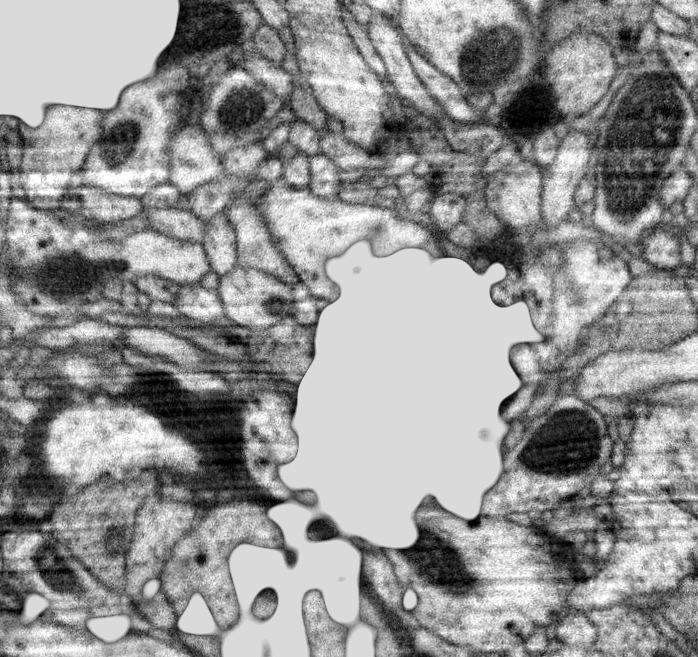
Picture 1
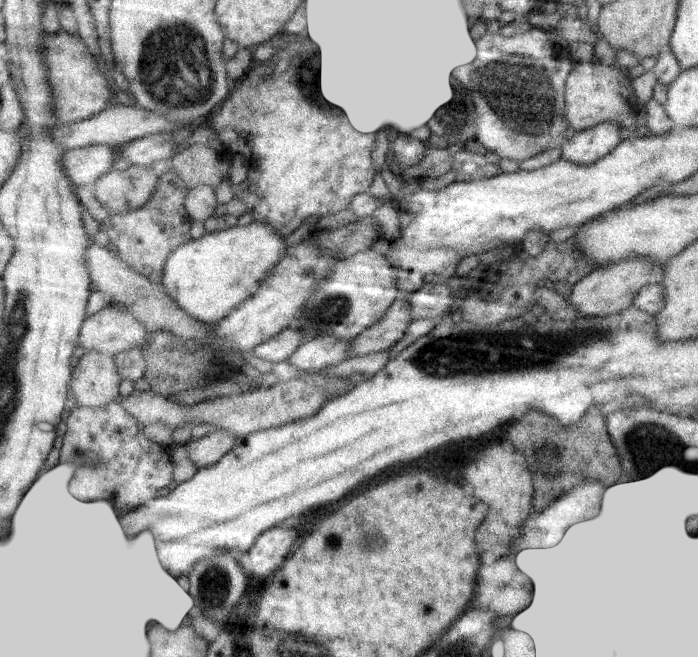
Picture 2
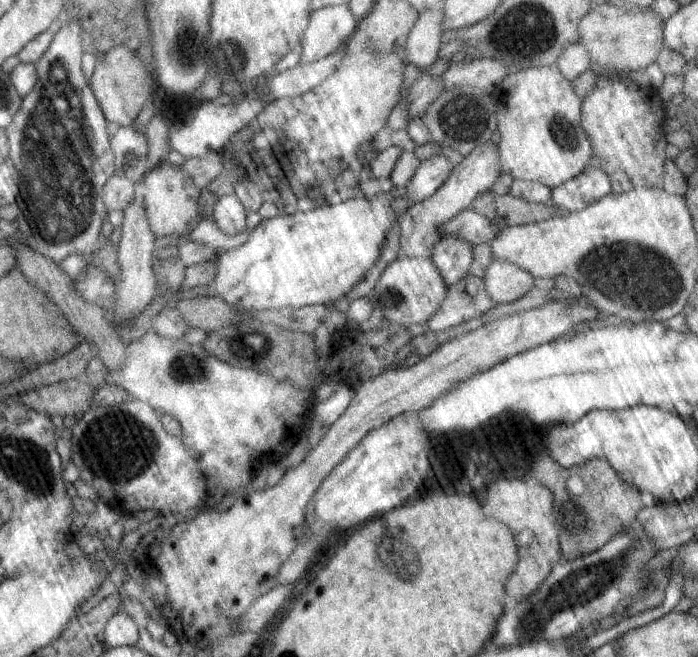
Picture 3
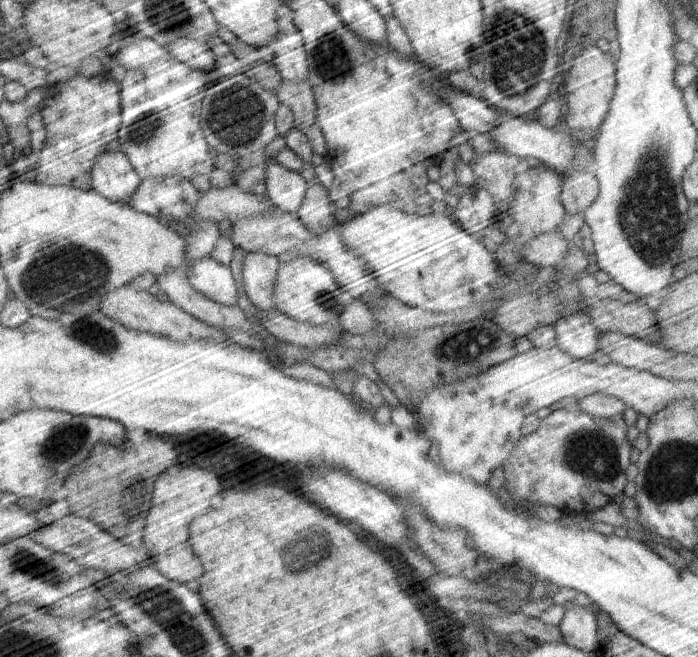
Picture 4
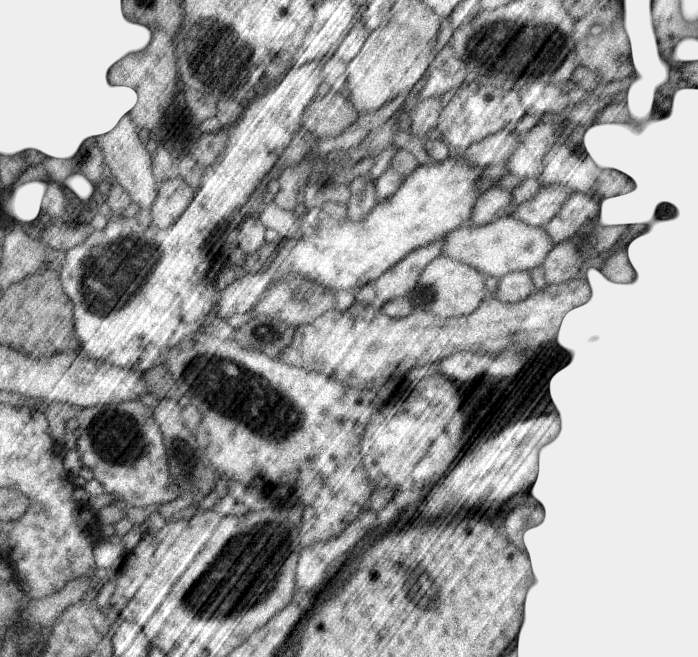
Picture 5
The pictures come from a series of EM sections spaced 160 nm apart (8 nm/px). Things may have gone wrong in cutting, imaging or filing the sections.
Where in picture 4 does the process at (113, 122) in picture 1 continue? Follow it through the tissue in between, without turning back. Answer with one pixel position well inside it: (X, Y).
(161, 133)

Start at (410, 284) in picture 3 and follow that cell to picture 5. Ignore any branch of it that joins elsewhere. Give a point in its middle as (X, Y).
(447, 288)

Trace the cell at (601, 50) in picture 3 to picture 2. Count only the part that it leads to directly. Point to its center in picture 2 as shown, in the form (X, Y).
(641, 20)

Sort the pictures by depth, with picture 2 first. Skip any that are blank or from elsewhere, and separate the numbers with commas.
2, 4, 3, 1, 5

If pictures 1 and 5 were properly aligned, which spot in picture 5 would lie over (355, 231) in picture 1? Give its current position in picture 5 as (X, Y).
(330, 235)

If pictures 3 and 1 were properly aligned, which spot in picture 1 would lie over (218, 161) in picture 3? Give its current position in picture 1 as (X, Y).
(480, 154)

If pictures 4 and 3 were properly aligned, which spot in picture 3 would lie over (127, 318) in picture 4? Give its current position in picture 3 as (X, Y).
(570, 318)

